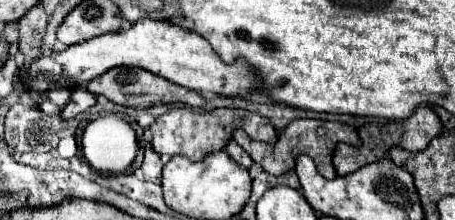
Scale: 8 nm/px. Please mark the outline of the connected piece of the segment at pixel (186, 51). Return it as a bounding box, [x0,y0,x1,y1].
[24,19,256,95]

